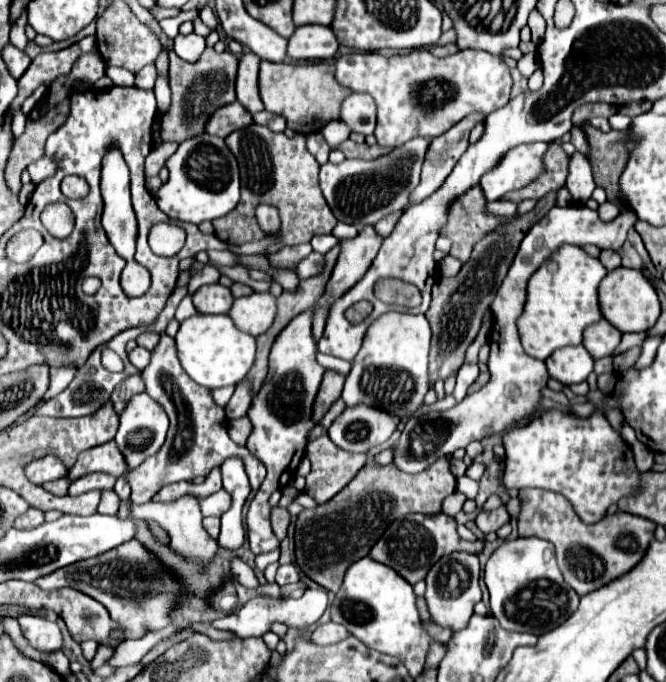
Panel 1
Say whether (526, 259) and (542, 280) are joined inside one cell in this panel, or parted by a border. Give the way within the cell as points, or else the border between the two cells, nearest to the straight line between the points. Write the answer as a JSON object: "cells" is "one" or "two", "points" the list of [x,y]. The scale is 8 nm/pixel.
{"cells":"two","points":[[518,329],[518,319],[521,317],[527,301],[527,284],[533,277],[533,274],[550,257],[553,257],[561,249],[561,246],[582,247]]}

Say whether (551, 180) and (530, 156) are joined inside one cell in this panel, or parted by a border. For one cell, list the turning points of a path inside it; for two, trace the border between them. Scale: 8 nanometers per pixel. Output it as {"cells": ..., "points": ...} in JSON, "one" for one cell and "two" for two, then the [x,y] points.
{"cells":"two","points":[[504,199],[505,194],[525,188],[526,185],[531,184],[538,177],[541,177],[542,173],[546,172],[545,154],[547,153],[549,143]]}

